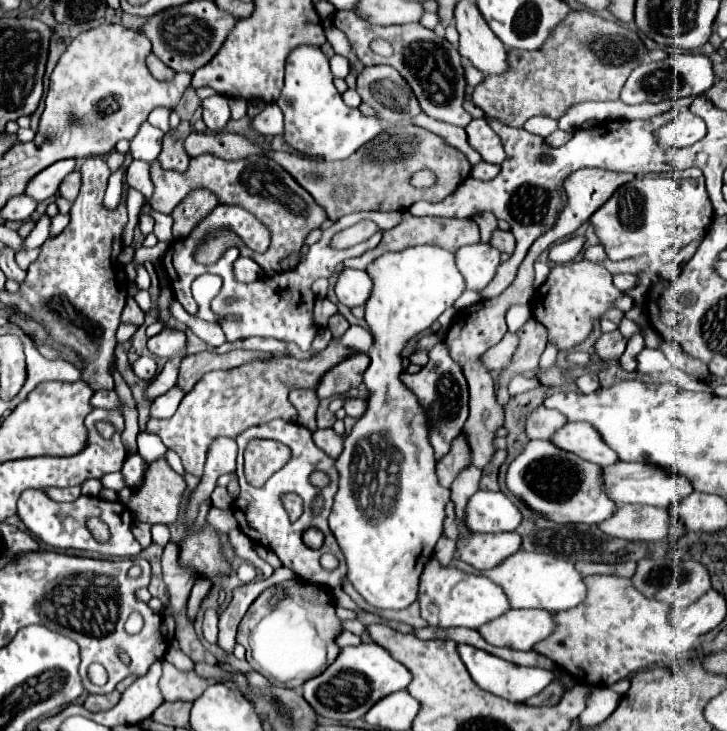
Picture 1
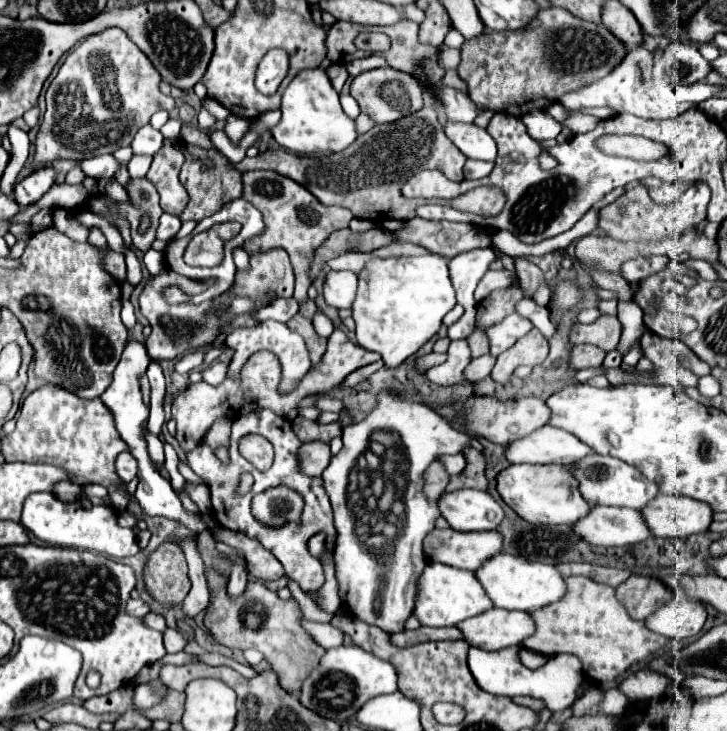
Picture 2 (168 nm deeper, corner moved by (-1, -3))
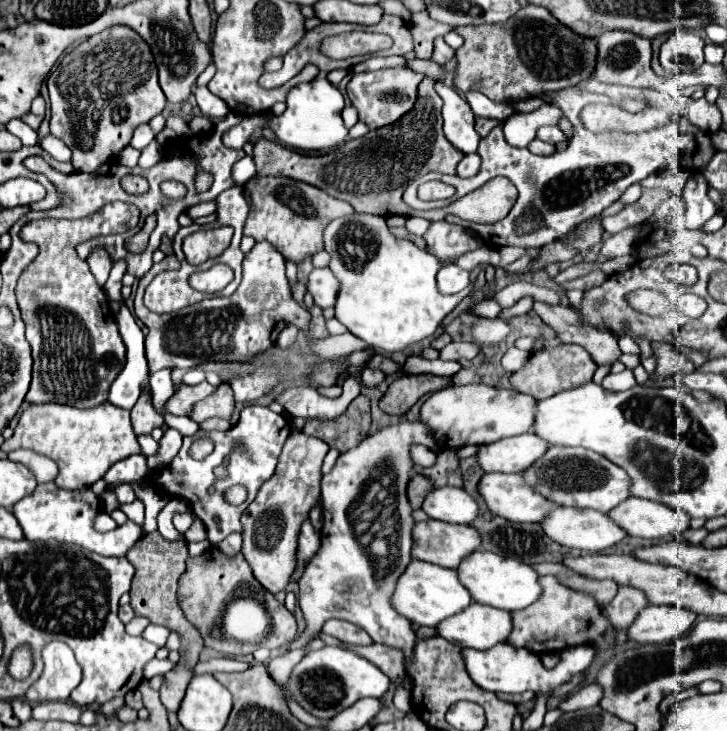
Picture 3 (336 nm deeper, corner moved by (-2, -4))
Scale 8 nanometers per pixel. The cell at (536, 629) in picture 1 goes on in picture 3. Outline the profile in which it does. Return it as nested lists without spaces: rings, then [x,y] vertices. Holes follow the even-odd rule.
[[[471,604],[463,612],[439,622],[435,630],[461,648],[487,650],[493,644],[505,642],[507,632],[511,632],[511,616],[493,606]]]

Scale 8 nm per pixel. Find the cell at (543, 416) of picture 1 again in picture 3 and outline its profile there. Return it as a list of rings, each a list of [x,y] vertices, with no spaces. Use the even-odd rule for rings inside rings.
[[[467,384],[467,386],[449,386],[445,390],[433,392],[421,406],[421,420],[433,430],[437,446],[461,448],[467,444],[481,446],[491,444],[501,438],[525,434],[531,430],[535,420],[535,400],[527,394],[515,390],[503,390],[487,384]]]

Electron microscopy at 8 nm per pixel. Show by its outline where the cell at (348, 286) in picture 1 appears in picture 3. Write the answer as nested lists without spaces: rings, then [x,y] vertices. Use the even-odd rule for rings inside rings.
[[[317,268],[307,278],[307,292],[313,296],[315,306],[329,308],[335,304],[339,282],[335,280],[335,276],[331,276],[329,268]]]

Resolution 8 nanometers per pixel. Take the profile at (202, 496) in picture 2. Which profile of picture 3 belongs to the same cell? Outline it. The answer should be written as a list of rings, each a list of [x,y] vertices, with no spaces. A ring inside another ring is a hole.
[[[109,402],[79,410],[63,404],[33,404],[21,414],[15,434],[3,442],[1,450],[11,452],[17,448],[29,448],[49,456],[59,466],[57,486],[67,490],[89,488],[105,476],[105,472],[119,460],[139,454],[139,444],[131,428],[129,412]]]

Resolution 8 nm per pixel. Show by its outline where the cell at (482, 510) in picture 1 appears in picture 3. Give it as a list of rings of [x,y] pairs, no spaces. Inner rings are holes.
[[[453,486],[433,488],[425,496],[421,508],[429,518],[451,524],[471,524],[477,514],[477,502],[463,488]]]

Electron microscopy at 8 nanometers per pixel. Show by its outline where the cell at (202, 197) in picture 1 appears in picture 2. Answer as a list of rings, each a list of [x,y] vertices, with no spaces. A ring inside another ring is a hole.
[[[188,144],[180,145],[180,149],[186,159],[182,165],[182,171],[180,171],[180,183],[184,185],[184,189],[190,197],[186,209],[180,215],[182,221],[200,221],[200,219],[216,213],[226,203],[226,193],[228,193],[228,203],[242,197],[240,173],[228,165],[228,159],[220,151],[215,148],[202,149]]]

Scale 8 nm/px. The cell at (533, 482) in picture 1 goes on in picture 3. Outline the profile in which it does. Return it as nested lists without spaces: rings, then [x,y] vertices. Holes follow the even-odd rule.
[[[483,474],[477,490],[491,512],[511,522],[539,522],[557,508],[531,492],[521,474]]]

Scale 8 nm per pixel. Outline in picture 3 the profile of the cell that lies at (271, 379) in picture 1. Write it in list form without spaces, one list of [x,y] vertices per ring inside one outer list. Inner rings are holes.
[[[201,382],[195,386],[189,384],[181,384],[177,388],[177,392],[165,402],[165,410],[169,414],[177,414],[177,416],[187,416],[187,412],[191,412],[191,406],[199,400],[203,400],[205,396],[209,396],[211,392],[215,392],[215,388],[209,382]]]

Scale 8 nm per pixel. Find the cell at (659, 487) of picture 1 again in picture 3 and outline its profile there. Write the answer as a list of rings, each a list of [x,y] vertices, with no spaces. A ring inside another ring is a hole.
[[[553,446],[539,460],[535,460],[529,468],[523,470],[525,484],[529,484],[535,492],[557,506],[575,506],[575,508],[591,508],[597,512],[609,512],[615,504],[629,498],[627,492],[627,474],[615,464],[611,464],[605,456],[595,454],[585,448],[571,446]]]

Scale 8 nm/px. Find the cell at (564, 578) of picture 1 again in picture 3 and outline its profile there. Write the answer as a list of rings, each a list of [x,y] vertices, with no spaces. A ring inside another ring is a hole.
[[[485,550],[471,552],[467,556],[467,560],[463,560],[455,572],[457,572],[459,582],[469,590],[473,602],[501,608],[507,612],[531,606],[541,594],[541,588],[537,582],[539,576],[533,568],[529,568],[527,564],[523,564],[519,560],[505,558],[505,556],[499,556],[493,552],[485,552]]]

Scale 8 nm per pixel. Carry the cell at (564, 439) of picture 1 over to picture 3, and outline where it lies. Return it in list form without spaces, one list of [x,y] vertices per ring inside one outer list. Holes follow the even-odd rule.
[[[525,432],[489,446],[479,446],[477,462],[483,472],[523,472],[523,468],[543,456],[549,446],[551,444],[539,440],[533,432]]]

